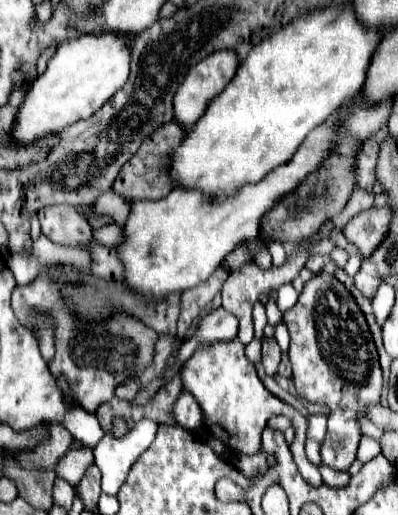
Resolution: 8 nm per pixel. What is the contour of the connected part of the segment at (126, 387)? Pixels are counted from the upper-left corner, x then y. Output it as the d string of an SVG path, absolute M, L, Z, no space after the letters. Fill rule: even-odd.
M128 380L116 388L116 396L122 400L132 400L138 394L138 384L134 380Z

